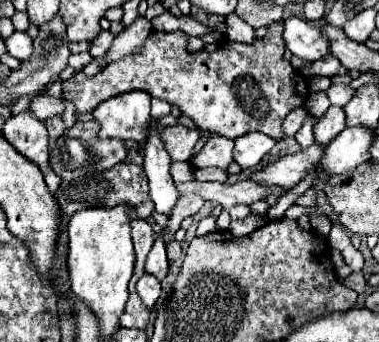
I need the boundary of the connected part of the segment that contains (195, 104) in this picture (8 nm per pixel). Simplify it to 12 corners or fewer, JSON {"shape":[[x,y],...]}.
{"shape":[[283,25],[189,53],[151,31],[139,53],[63,81],[75,115],[141,89],[201,131],[281,139],[307,79]]}

